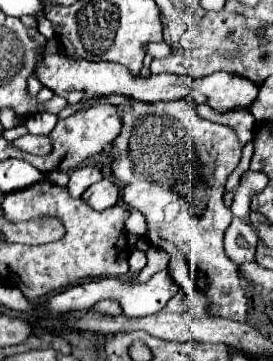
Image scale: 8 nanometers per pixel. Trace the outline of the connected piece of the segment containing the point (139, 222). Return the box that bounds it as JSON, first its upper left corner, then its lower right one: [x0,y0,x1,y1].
[126,209,147,237]

